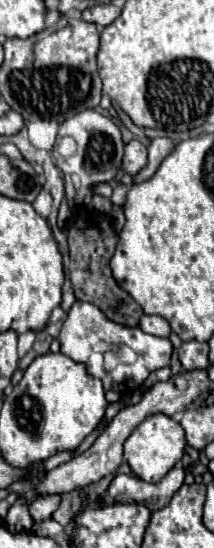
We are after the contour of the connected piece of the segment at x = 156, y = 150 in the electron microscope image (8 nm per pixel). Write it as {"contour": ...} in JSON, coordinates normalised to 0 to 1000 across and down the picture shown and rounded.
{"contour":[[[720,252],[701,270],[692,270],[692,303],[664,307],[636,321],[626,321],[626,332],[664,332],[664,328],[692,328],[748,303],[748,296],[813,274],[813,255],[794,252]]]}

